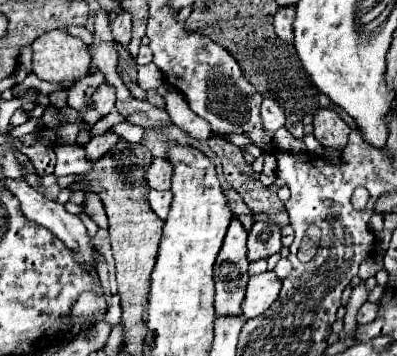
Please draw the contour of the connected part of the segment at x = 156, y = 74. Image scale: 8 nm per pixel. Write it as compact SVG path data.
M150 63L150 65L146 65L146 67L138 67L138 85L140 85L144 91L158 89L162 83L164 83L162 73L158 71L158 67L154 67L154 63Z

